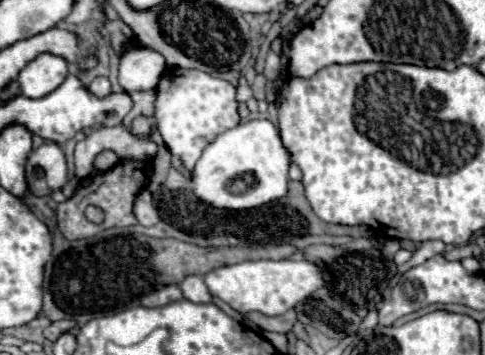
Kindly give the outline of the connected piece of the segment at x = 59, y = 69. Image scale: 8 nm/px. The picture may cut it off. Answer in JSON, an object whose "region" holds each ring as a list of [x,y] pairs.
{"region":[[[39,54],[35,60],[31,60],[21,70],[21,80],[17,76],[17,82],[21,86],[21,94],[27,98],[43,98],[45,94],[51,94],[61,86],[61,82],[67,78],[69,62],[55,54]]]}

